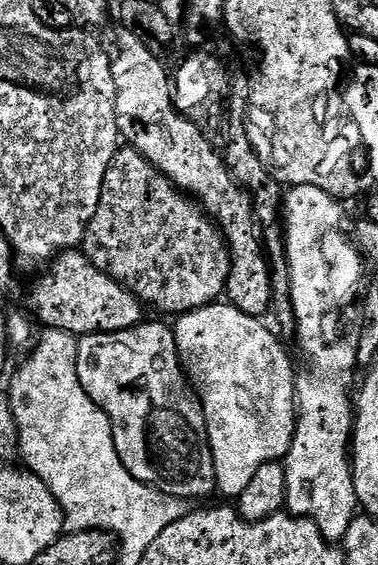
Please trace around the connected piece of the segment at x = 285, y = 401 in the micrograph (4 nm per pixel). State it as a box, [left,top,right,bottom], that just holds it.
[173,304,297,500]

